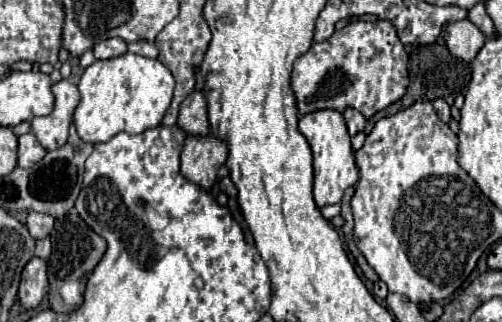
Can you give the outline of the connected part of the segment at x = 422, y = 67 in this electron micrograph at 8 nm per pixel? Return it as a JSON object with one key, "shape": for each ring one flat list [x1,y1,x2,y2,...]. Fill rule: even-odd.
{"shape":[[440,43,420,47,420,49,412,51,412,55,410,55,410,85,408,85,404,97,398,103,394,103,392,107,388,107,388,111,384,111,384,113,392,113,398,107,410,107,414,101,426,101,426,99,434,101,438,97,442,97,448,103,452,103,454,97,464,89,466,83,468,83,468,63,452,57,448,53,448,49,442,47],[442,53,444,53,444,61,442,61],[442,63,446,65,444,71,442,71]]}

